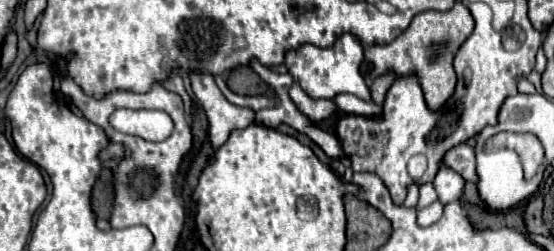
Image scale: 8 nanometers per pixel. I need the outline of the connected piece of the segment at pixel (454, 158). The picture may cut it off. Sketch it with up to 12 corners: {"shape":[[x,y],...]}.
{"shape":[[468,144],[450,148],[442,162],[466,180],[464,198],[478,204],[474,150]]}

